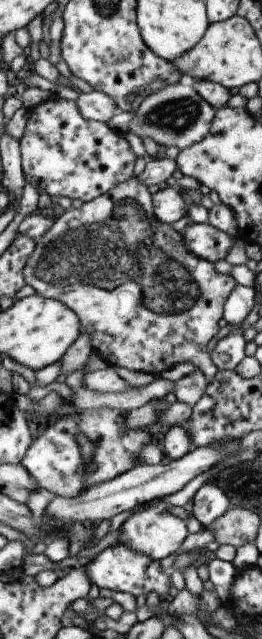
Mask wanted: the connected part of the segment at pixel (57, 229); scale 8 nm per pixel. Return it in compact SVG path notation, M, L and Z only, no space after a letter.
M134 176L126 182L113 186L108 193L82 203L78 209L68 207L61 216L53 220L52 226L44 234L32 239L35 242L34 248L26 258L21 270L24 282L31 286L37 295L57 300L67 306L68 310L74 312L79 320L79 334L87 334L94 354L100 356L110 368L121 366L128 368L128 370L134 370L134 372L142 371L158 376L180 363L186 368L201 370L209 383L216 374L217 368L210 360L207 344L210 342L210 338L218 332L216 322L222 316L224 301L237 284L230 275L217 273L211 262L194 256L183 243L182 234L175 231L172 225L156 220L151 210L151 194L148 193L143 183L139 182L138 177Z

